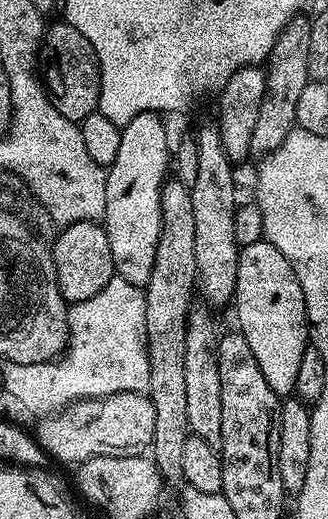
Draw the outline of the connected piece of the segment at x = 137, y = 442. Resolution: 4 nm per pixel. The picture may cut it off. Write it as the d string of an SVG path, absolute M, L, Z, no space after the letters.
M120 392L115 396L98 398L96 400L82 400L64 412L42 419L35 430L35 437L50 457L62 460L65 464L79 466L87 462L87 457L101 452L101 456L120 452L123 456L140 456L152 445L155 434L155 406L149 401L148 395L140 392Z

